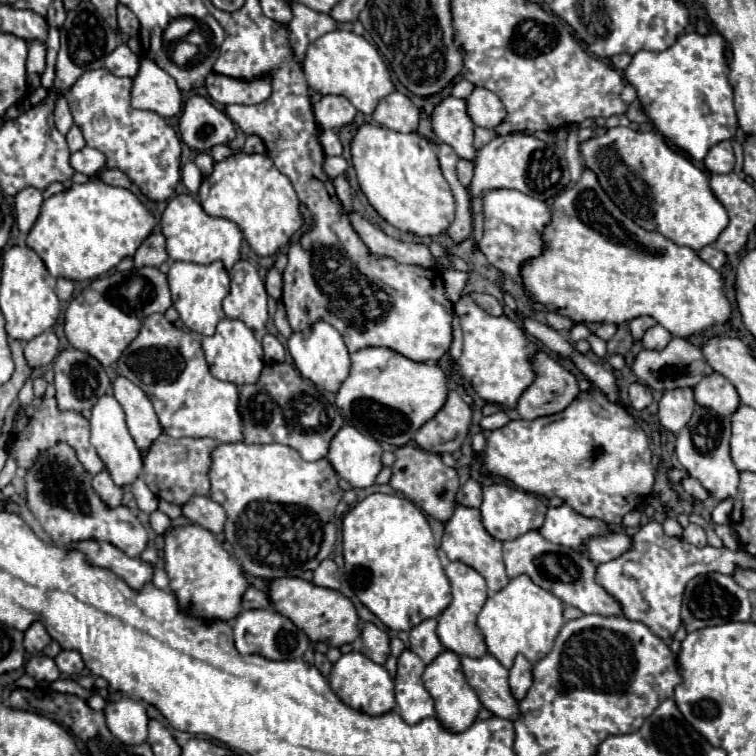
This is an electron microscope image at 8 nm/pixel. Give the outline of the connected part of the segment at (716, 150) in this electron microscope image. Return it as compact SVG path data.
M721 141L717 145L713 145L705 157L705 169L711 175L717 173L731 173L735 167L735 155L733 155L733 147L731 141Z

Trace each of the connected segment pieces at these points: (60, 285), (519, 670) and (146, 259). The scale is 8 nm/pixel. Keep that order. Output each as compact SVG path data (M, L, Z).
M57 279L57 297L61 301L69 301L73 295L73 283L69 279Z
M523 655L515 657L515 663L509 669L509 679L507 681L509 681L511 695L517 701L521 701L527 695L527 689L531 687L531 663Z
M151 233L133 255L135 267L147 267L147 265L159 267L165 261L167 261L165 237L161 233Z

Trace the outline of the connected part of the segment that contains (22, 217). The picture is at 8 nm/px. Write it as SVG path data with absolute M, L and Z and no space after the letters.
M21 189L17 195L15 195L15 213L17 213L17 227L27 233L33 223L37 221L39 217L39 211L41 211L41 203L43 203L43 195L39 189Z

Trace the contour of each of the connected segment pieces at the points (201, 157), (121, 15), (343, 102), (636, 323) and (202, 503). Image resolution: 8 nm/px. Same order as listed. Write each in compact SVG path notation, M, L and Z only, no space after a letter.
M197 153L197 157L195 157L195 165L201 169L203 179L207 179L207 177L211 175L211 169L213 169L215 161L213 161L213 157L207 155L207 153Z
M121 3L117 5L117 21L119 21L119 29L121 29L125 35L133 37L133 35L139 33L139 21L137 21L135 13L131 13L131 9L127 9L127 7L121 5Z
M323 95L319 103L313 103L315 121L331 121L335 127L347 125L353 121L357 109L341 95Z
M635 317L629 321L629 331L639 341L643 337L643 333L653 325L657 325L657 321L653 317Z
M191 497L191 501L187 501L187 505L181 507L181 513L193 521L197 521L201 527L209 529L211 533L221 533L227 513L225 509L211 501L209 497Z

